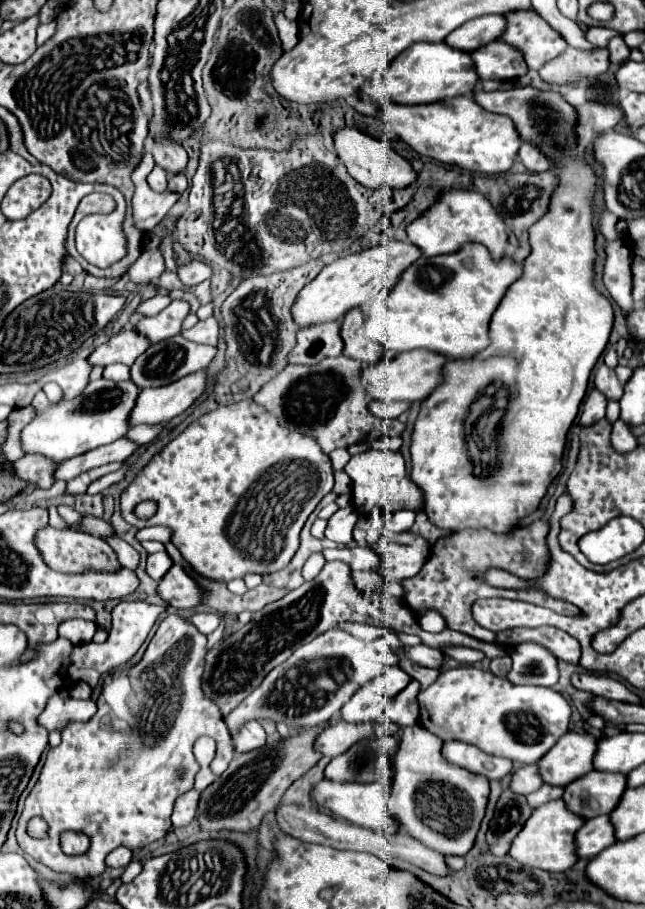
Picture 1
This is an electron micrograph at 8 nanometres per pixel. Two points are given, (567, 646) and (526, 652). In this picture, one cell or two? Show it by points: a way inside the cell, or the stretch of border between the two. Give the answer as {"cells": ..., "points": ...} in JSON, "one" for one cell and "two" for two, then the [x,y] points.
{"cells":"two","points":[[521,643],[533,642],[541,644],[543,647],[546,647],[554,655],[554,658],[557,658],[560,662]]}

